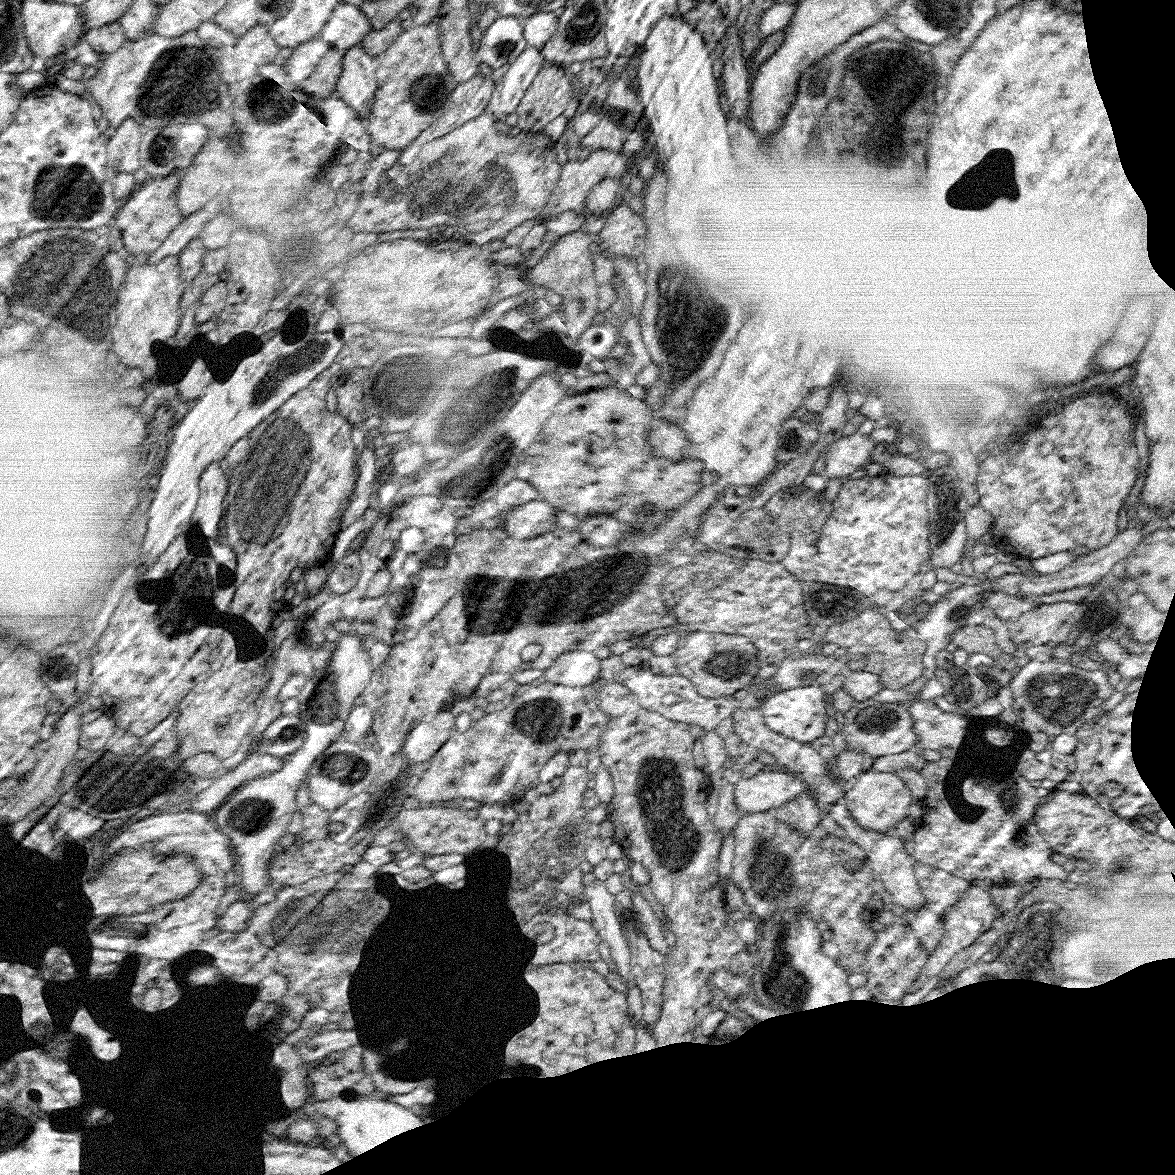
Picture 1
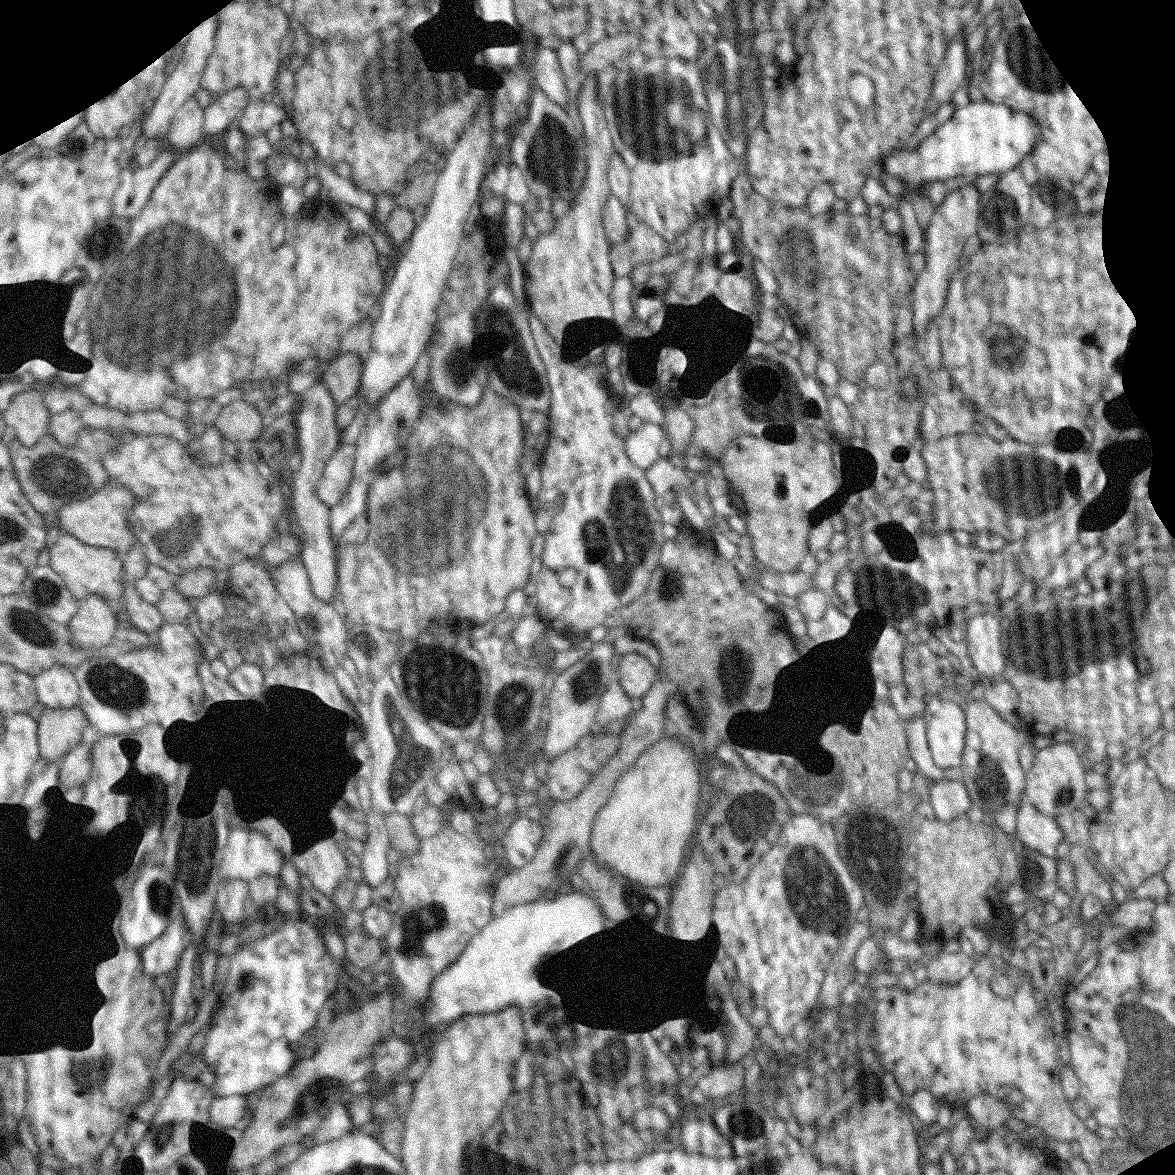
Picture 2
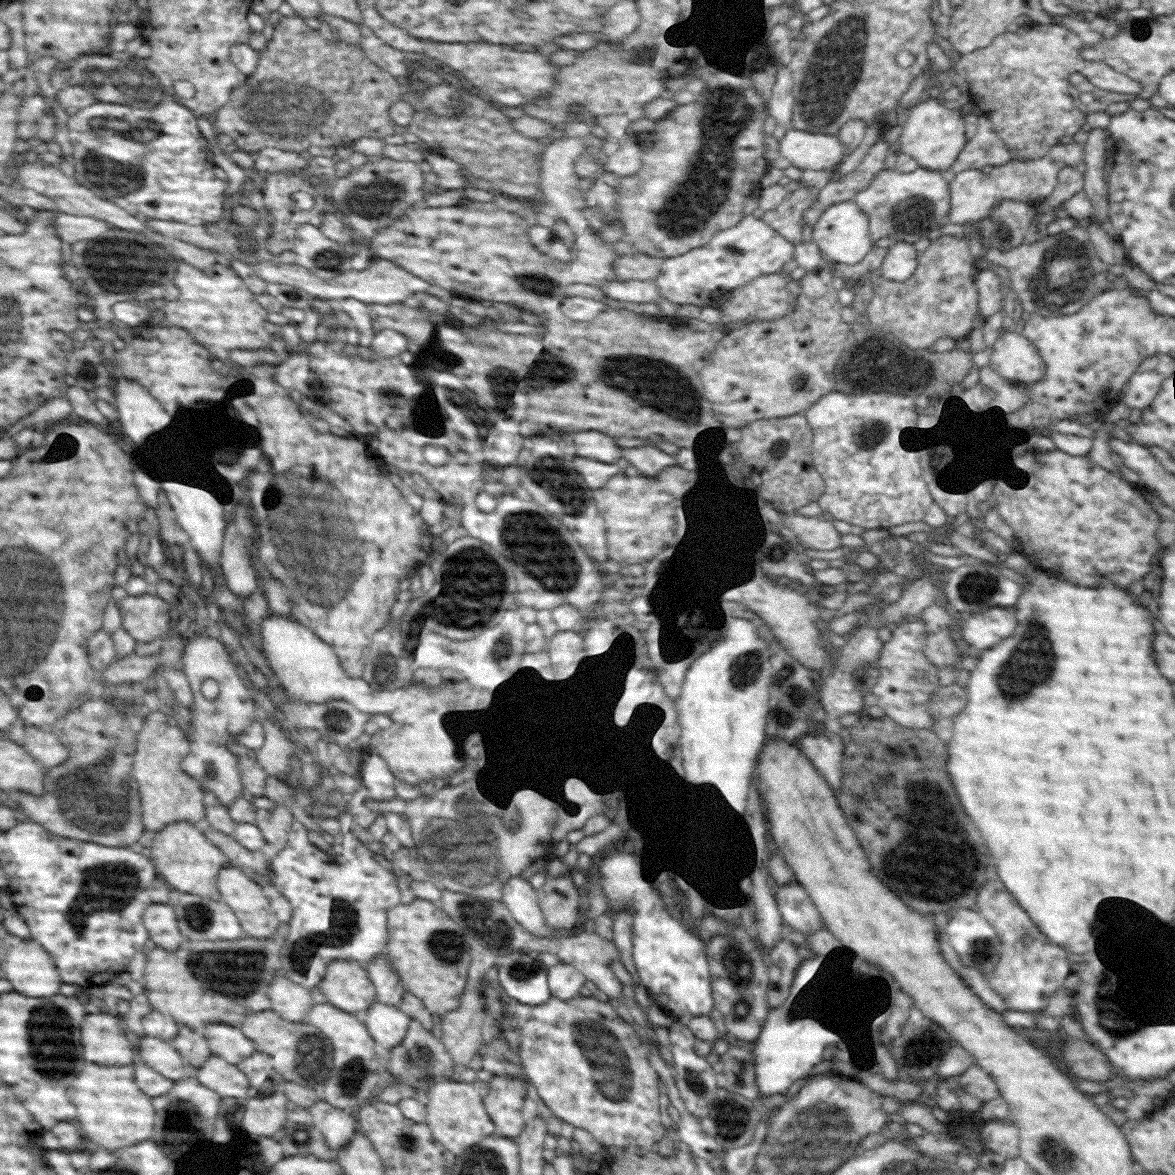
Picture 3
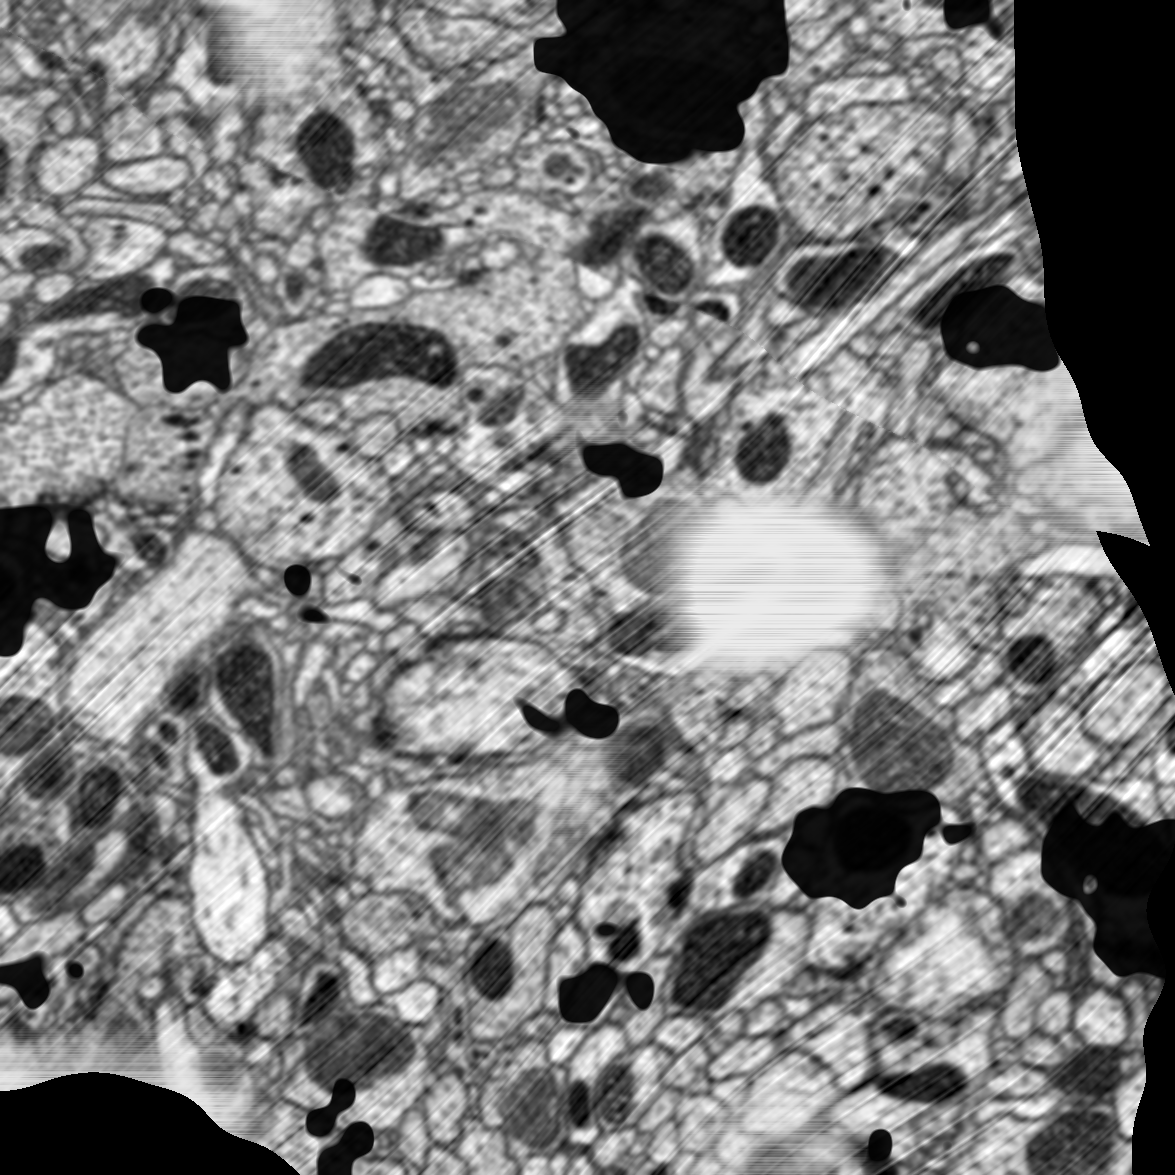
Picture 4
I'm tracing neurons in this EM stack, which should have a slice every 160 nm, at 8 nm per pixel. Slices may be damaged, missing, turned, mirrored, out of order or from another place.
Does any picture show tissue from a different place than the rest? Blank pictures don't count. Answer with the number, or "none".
none

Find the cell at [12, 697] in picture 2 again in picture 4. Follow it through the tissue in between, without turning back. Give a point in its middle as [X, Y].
[638, 1026]

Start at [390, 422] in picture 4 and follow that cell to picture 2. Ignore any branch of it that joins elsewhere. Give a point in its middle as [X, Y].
[636, 675]

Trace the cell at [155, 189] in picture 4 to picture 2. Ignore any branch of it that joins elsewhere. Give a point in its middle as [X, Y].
[983, 646]

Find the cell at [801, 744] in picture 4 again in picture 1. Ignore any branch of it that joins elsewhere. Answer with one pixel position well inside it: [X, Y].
[179, 238]

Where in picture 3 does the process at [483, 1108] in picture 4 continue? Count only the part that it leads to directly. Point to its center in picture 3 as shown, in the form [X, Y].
[424, 1053]

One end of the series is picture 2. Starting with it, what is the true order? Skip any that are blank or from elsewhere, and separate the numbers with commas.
2, 3, 1, 4

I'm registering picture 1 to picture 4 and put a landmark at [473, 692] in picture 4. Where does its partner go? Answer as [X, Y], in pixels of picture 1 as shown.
[429, 299]

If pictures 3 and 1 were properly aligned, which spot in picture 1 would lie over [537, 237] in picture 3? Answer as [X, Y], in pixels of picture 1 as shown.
[549, 760]

